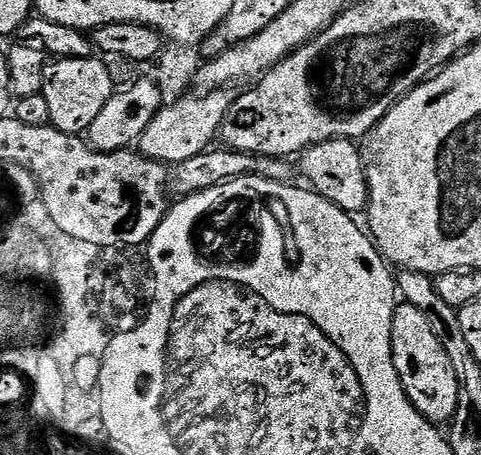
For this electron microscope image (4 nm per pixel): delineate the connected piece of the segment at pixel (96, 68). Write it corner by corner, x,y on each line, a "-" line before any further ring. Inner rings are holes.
99,56
89,58
60,58
48,61
45,68
43,95
49,103
51,125
66,134
86,135
93,120
97,120
101,108
109,104
111,95
117,89
117,83
111,79
111,70

